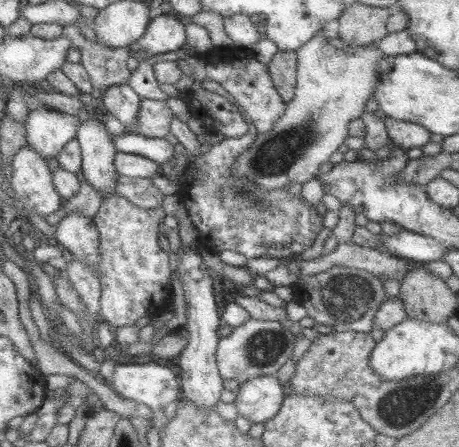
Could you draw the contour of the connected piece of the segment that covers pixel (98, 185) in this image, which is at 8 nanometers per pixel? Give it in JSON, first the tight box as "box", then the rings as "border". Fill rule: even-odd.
{"box":[77,114,121,198],"border":[[[93,114],[92,119],[81,125],[77,139],[83,149],[82,178],[105,198],[115,193],[121,176],[115,165],[115,157],[119,151],[104,120]]]}

